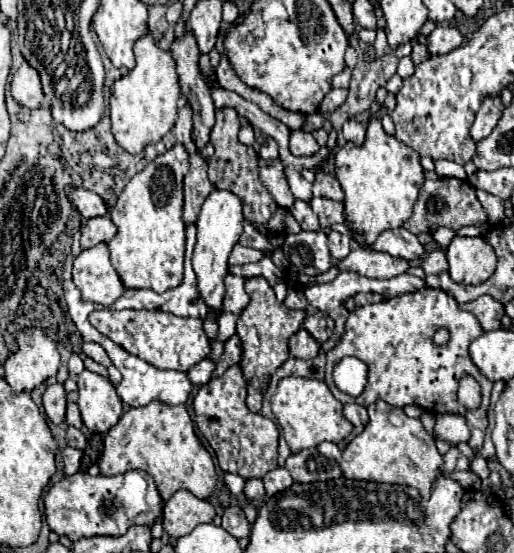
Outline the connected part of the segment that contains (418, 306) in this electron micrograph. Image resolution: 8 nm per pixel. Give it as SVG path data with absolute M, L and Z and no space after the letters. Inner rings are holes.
M422 288L412 294L396 296L390 300L382 300L378 304L366 304L350 312L346 320L344 334L340 336L338 344L326 352L326 386L334 394L336 400L342 404L356 402L360 406L368 406L376 400L384 400L396 408L404 408L408 404L420 406L424 410L432 410L434 414L460 414L468 420L472 430L470 448L474 452L480 450L486 430L486 410L490 402L492 382L484 378L478 368L472 364L468 356L468 346L472 340L482 336L484 330L476 316L462 310L458 302L448 296L444 290L438 288ZM438 328L450 330L450 340L446 346L434 346L432 336ZM356 356L368 366L368 384L358 398L352 398L340 392L332 382L334 366L346 358ZM462 376L472 376L480 384L482 404L476 410L468 410L458 402L458 384Z

